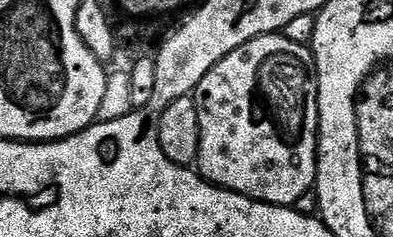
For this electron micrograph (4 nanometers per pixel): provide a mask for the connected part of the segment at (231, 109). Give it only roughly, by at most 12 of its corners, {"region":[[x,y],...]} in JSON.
{"region":[[279,33],[193,86],[197,172],[298,206],[319,174],[319,79]]}

